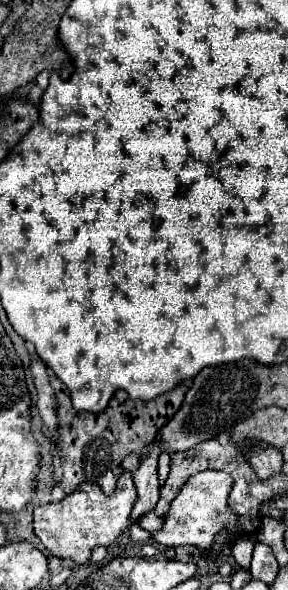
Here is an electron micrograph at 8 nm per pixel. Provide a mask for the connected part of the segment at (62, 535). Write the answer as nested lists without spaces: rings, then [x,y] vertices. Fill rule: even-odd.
[[[123,471],[111,497],[105,495],[99,485],[83,483],[61,501],[35,507],[35,535],[49,549],[51,555],[71,559],[75,563],[87,563],[95,547],[111,545],[123,533],[123,529],[129,527],[129,513],[133,509],[135,499],[137,491],[129,471]]]

